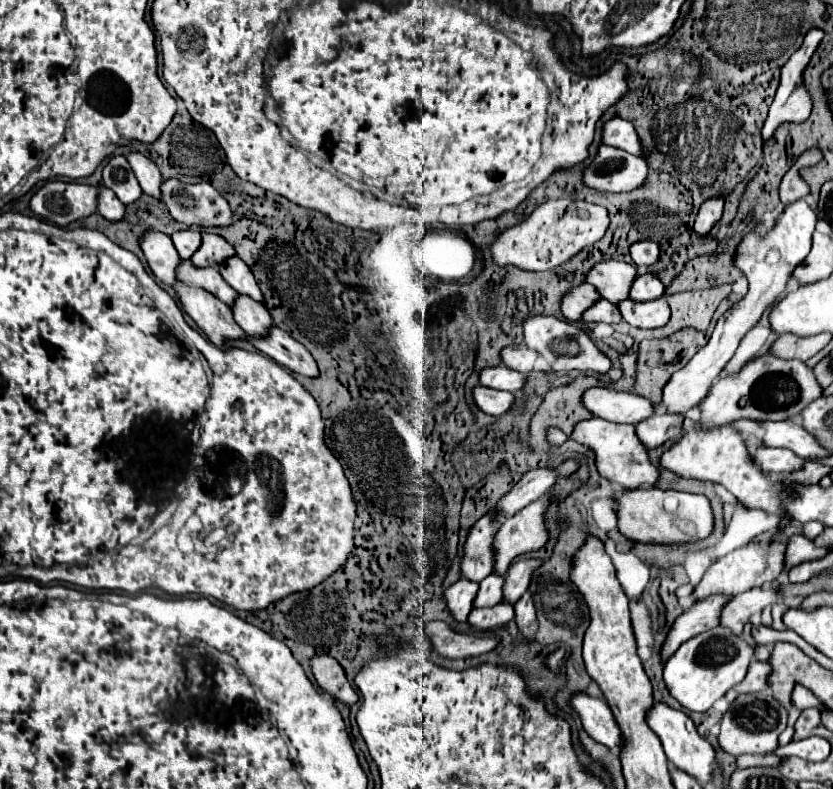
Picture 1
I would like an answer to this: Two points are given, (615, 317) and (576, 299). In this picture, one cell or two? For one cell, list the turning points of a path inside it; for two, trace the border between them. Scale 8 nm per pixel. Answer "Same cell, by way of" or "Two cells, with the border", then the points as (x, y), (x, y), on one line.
Two cells, with the border (582, 324), (584, 313), (588, 311), (588, 309), (591, 309), (594, 303), (601, 301), (603, 298)

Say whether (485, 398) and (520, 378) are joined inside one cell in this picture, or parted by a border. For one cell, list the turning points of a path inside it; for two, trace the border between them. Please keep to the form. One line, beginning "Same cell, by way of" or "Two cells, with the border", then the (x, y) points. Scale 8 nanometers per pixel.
Two cells, with the border (480, 385), (492, 389), (506, 390), (516, 393)

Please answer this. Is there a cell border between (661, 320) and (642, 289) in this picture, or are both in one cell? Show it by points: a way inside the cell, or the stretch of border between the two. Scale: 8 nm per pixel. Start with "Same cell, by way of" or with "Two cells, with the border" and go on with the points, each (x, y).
Two cells, with the border (629, 299), (632, 301), (637, 301), (639, 302), (639, 304), (642, 304), (646, 301), (650, 302), (663, 298)

